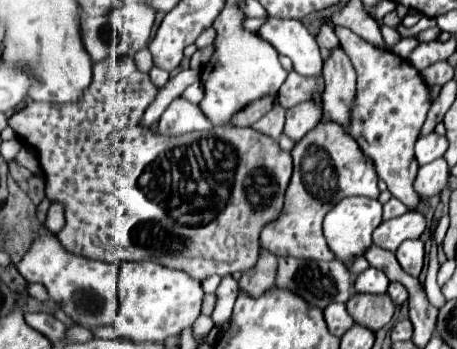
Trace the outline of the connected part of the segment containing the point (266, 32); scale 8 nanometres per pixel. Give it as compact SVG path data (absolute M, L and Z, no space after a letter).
M267 17L257 33L265 41L269 41L281 55L291 57L297 73L317 75L323 69L323 59L315 37L309 35L307 27L301 21Z

